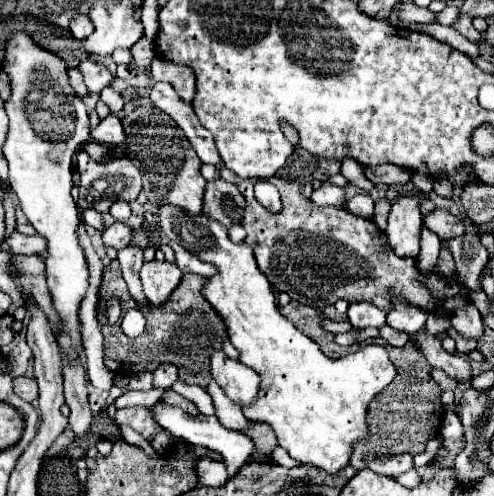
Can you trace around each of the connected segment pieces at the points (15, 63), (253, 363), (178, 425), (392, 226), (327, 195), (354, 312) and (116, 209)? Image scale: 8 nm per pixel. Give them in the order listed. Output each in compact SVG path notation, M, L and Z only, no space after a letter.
M18 31L6 41L2 71L8 73L12 87L10 99L4 101L10 123L2 147L10 167L8 181L16 191L28 221L48 239L48 287L54 299L54 309L62 317L62 333L56 341L60 351L70 357L78 357L82 351L78 305L88 287L88 265L76 235L80 215L70 189L72 157L90 139L88 113L84 101L70 87L66 61L36 45L26 31Z
M170 205L158 207L158 225L166 233L166 237L178 237L180 245L190 249L202 261L214 263L214 267L218 269L214 277L206 279L202 295L206 295L206 301L222 317L228 337L240 353L238 357L240 363L248 365L262 377L262 391L258 391L258 399L242 407L244 417L272 425L280 447L284 447L292 459L320 467L328 473L338 473L342 467L346 467L354 443L368 437L368 425L366 425L368 403L396 377L396 367L388 359L386 349L380 345L364 345L358 351L348 353L340 359L326 357L310 337L300 333L286 317L282 317L282 313L276 307L276 299L268 279L256 267L252 249L244 241L232 243L228 237L228 229L224 225L218 225L218 221L206 217L206 213L192 215L186 213L184 209L176 209Z
M158 401L156 405L152 405L150 407L150 411L152 411L152 417L154 417L154 421L162 427L162 429L166 429L172 437L176 437L176 439L184 439L184 441L188 441L188 443L192 443L192 445L202 445L202 447L208 447L210 451L216 451L216 453L220 453L222 457L224 457L224 461L226 461L226 467L228 467L228 475L230 477L234 477L234 473L238 473L238 469L250 459L250 455L252 455L252 441L246 437L246 435L242 435L240 431L232 431L232 429L226 429L220 421L218 421L218 417L206 417L206 415L188 415L186 411L182 411L180 407L172 407L172 405L166 405L166 403L162 403L162 401Z
M400 197L400 201L392 203L388 215L386 237L390 247L400 257L416 259L420 253L420 199L416 197Z
M322 183L322 187L314 189L314 203L324 207L324 205L334 205L334 207L344 207L346 197L344 189L336 187L332 183Z
M352 303L348 309L348 321L352 323L352 327L356 329L366 329L366 327L382 327L386 325L386 313L382 309L378 309L372 303Z
M114 201L112 203L112 217L118 221L126 221L130 217L130 205L126 201Z

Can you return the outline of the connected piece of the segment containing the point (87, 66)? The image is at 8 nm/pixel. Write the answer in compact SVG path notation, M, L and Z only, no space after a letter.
M84 59L80 63L80 71L84 75L88 91L92 91L92 93L100 93L104 87L108 87L114 81L108 65L92 61L92 59Z

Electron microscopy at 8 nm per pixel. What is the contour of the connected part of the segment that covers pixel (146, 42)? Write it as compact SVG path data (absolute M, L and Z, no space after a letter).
M142 37L136 45L134 45L134 49L132 49L132 55L134 55L134 67L138 67L140 71L142 69L148 69L150 67L150 63L152 63L152 59L156 57L156 53L154 53L154 41L152 39L148 39L148 37Z

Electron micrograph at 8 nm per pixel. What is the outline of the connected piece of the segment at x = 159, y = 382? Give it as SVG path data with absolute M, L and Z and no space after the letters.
M162 363L152 373L152 387L156 387L156 389L168 389L176 379L178 379L178 369L174 365L170 365L170 363Z

